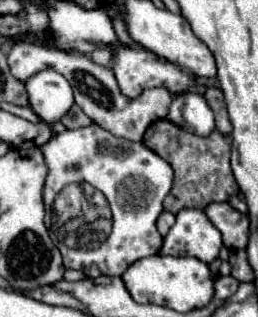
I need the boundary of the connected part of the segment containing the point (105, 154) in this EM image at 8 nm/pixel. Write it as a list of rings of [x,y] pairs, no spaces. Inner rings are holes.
[[[99,125],[79,127],[53,135],[51,141],[47,141],[47,145],[41,149],[49,171],[43,193],[47,213],[51,211],[55,195],[71,183],[89,183],[99,189],[107,197],[113,213],[111,235],[101,243],[99,249],[69,249],[59,243],[63,265],[67,269],[85,269],[95,265],[101,275],[123,275],[125,269],[137,259],[159,253],[163,237],[159,235],[155,221],[163,213],[163,199],[173,185],[173,169],[167,165],[167,161],[163,161],[163,157],[147,149],[143,143],[127,141],[125,145],[125,139],[107,133]]]

